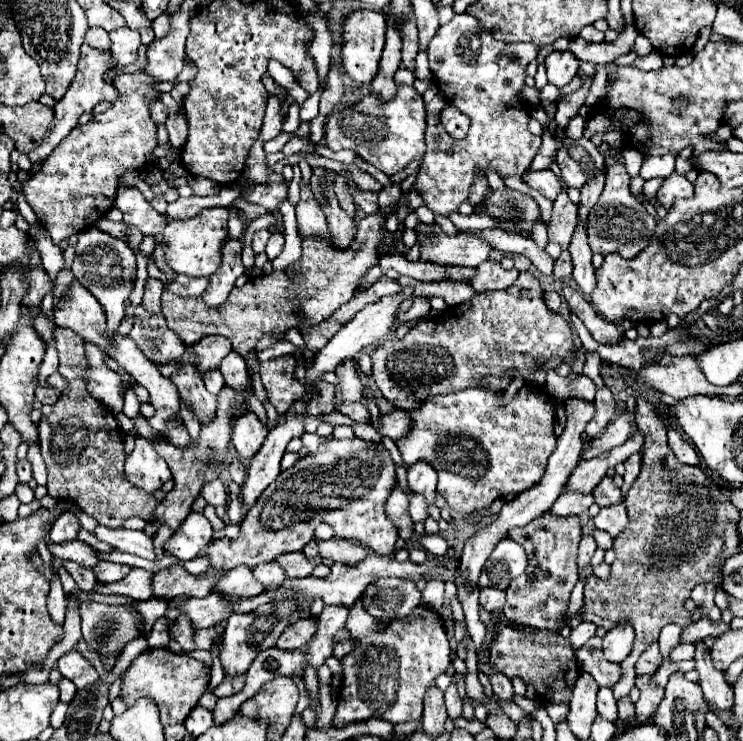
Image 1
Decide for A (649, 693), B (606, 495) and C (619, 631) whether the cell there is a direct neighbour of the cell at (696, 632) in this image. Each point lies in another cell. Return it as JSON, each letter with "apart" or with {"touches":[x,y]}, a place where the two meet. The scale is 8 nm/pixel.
{"A":"apart","B":"apart","C":"apart"}

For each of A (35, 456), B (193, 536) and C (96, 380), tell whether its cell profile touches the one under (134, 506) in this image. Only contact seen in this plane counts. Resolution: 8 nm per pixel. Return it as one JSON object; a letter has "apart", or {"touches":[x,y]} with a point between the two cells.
{"A":{"touches":[45,463]},"B":"apart","C":{"touches":[84,382]}}

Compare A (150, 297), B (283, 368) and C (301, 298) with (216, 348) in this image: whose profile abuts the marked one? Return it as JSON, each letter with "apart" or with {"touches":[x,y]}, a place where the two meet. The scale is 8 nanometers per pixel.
{"A":"apart","B":"apart","C":{"touches":[215,335]}}

